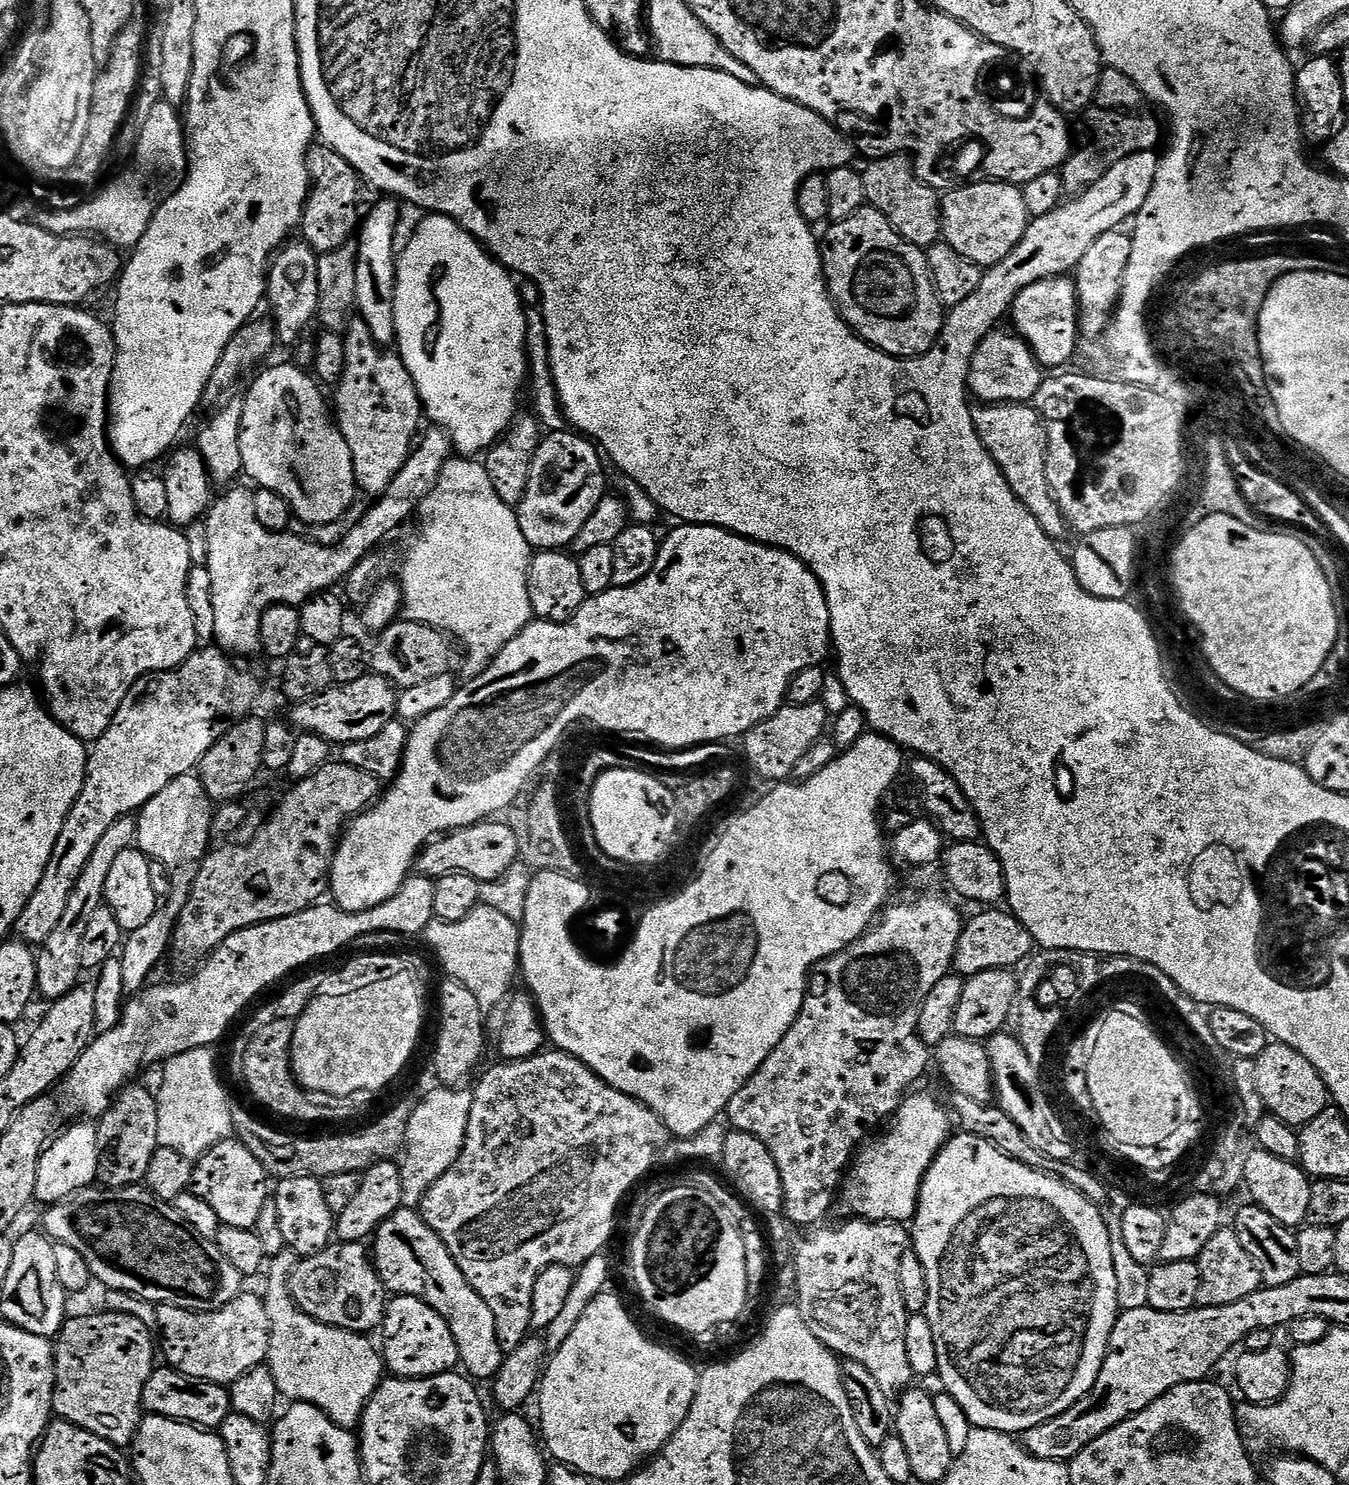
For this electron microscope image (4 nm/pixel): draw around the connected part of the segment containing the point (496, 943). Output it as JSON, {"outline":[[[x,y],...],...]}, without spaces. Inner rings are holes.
{"outline":[[[479,903],[474,911],[462,918],[462,922],[433,920],[422,936],[428,939],[433,954],[449,972],[447,975],[470,990],[482,1009],[491,1010],[500,1003],[501,1007],[509,999],[513,991],[512,979],[517,979],[520,967],[519,923],[511,921],[501,911]]]}

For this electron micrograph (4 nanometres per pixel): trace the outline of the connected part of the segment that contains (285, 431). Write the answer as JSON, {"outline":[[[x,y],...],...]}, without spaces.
{"outline":[[[276,368],[272,380],[253,382],[251,410],[242,414],[240,427],[244,472],[253,480],[253,485],[268,488],[283,498],[295,519],[297,516],[304,524],[332,524],[347,514],[348,507],[358,497],[354,462],[346,438],[342,438],[336,427],[329,401],[327,404],[320,393],[321,385],[309,373],[308,376],[300,368]]]}

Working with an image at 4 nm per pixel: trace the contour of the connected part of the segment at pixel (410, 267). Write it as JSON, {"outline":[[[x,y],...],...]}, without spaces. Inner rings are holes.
{"outline":[[[428,214],[425,220],[416,228],[416,233],[408,240],[408,245],[403,245],[396,262],[397,286],[394,294],[394,326],[396,327],[395,347],[398,349],[400,361],[410,370],[410,378],[420,395],[422,412],[425,417],[432,419],[435,427],[444,429],[453,440],[454,448],[461,457],[476,458],[487,453],[488,449],[507,432],[513,420],[518,415],[516,407],[520,404],[520,391],[526,388],[530,380],[527,342],[527,311],[526,305],[520,301],[520,292],[516,289],[513,273],[505,268],[489,249],[485,248],[475,236],[448,216]]]}

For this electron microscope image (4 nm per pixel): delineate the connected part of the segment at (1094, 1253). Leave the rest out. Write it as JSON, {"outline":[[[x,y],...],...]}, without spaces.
{"outline":[[[956,1134],[937,1154],[934,1163],[928,1167],[928,1173],[924,1175],[920,1187],[920,1202],[916,1205],[915,1224],[916,1229],[913,1227],[910,1232],[910,1244],[926,1270],[926,1282],[930,1286],[930,1298],[923,1314],[929,1318],[934,1344],[937,1346],[938,1379],[944,1383],[941,1384],[943,1391],[950,1393],[958,1406],[966,1410],[966,1418],[970,1418],[972,1427],[1023,1434],[1047,1420],[1058,1418],[1058,1414],[1077,1404],[1094,1386],[1102,1370],[1102,1362],[1108,1353],[1110,1334],[1121,1311],[1105,1213],[1097,1205],[1091,1204],[1081,1192],[1063,1184],[1057,1176],[1037,1172],[1022,1162],[1010,1159],[982,1138]]]}

